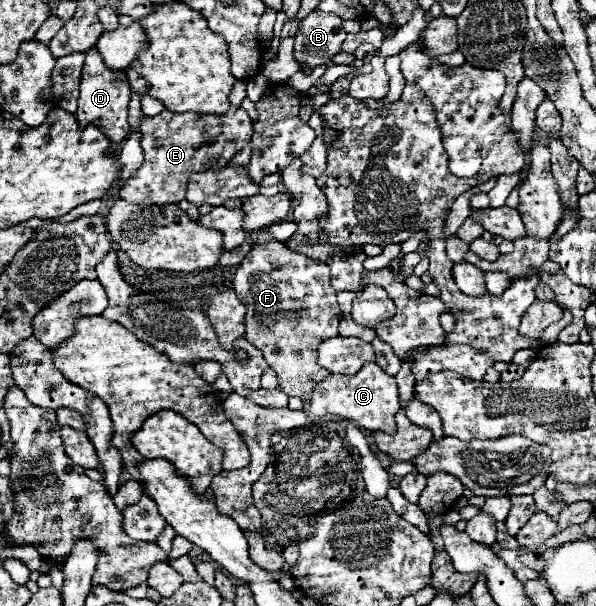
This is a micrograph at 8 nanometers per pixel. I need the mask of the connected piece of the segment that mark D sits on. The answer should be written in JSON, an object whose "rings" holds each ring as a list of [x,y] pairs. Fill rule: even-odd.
{"rings":[[[94,47],[88,49],[86,63],[82,69],[78,111],[74,117],[78,119],[78,125],[82,125],[82,129],[86,125],[96,125],[98,129],[102,129],[102,133],[106,133],[106,137],[110,139],[110,153],[116,153],[118,145],[122,145],[122,141],[130,135],[130,125],[126,121],[128,101],[130,101],[130,87],[128,87],[126,73],[124,71],[110,71],[104,65],[100,53]]]}

